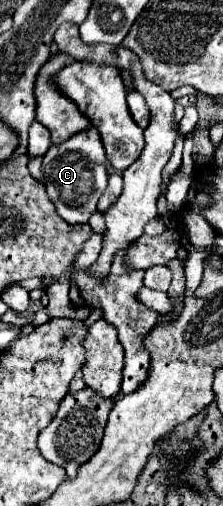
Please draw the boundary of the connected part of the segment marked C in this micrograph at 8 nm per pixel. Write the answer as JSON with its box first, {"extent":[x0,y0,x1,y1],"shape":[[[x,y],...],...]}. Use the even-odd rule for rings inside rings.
{"extent":[43,126,107,224],"shape":[[[91,126],[73,134],[69,140],[51,146],[43,156],[43,174],[47,194],[53,200],[57,214],[67,224],[85,224],[95,212],[99,196],[107,188],[107,158],[99,132]]]}

